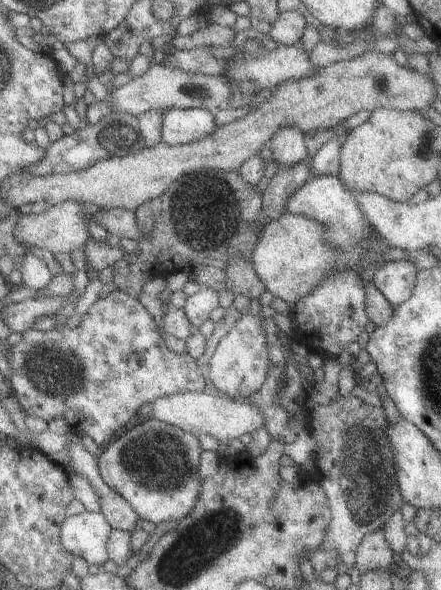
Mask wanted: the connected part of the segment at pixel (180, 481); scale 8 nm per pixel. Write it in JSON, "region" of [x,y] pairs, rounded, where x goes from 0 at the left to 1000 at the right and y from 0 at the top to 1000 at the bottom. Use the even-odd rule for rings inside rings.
{"region":[[[340,708],[256,742],[218,773],[229,812],[288,851],[329,892],[406,885],[440,861],[458,827],[449,800],[458,758],[451,741]]]}

